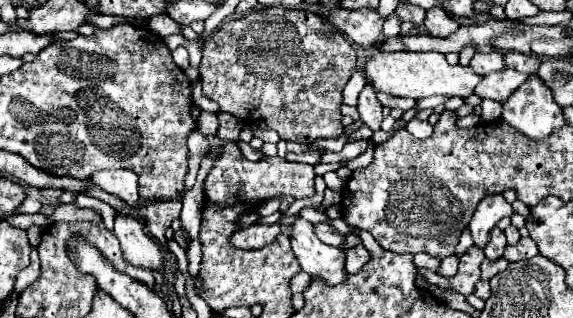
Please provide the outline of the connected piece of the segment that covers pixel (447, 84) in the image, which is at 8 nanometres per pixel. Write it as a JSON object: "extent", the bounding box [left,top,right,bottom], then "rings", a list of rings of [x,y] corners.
{"extent":[364,53,482,97],"rings":[[[374,53],[368,63],[364,65],[366,79],[374,85],[376,91],[396,95],[396,97],[432,97],[432,95],[444,95],[444,97],[470,97],[474,95],[476,85],[482,81],[480,75],[472,73],[470,67],[462,65],[450,65],[442,53]]]}

